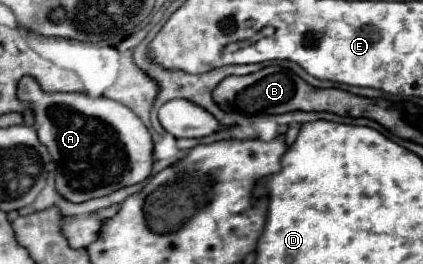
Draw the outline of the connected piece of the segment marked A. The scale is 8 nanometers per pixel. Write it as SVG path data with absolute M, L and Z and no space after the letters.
M23 76L17 84L17 98L33 110L35 116L35 130L39 142L47 146L53 162L57 164L55 170L55 190L67 198L69 202L87 202L91 198L107 196L115 190L133 186L143 182L151 172L151 134L145 124L135 116L133 110L127 110L121 102L109 98L93 98L83 92L45 92L39 82L31 76Z

